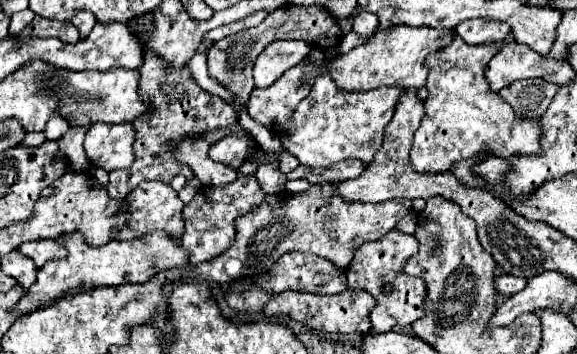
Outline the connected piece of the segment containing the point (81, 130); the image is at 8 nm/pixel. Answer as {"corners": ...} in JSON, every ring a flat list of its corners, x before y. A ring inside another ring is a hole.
{"corners":[[70,127,70,131,66,131,58,141,60,151,68,157,68,161,74,165,74,169,80,173,84,173,90,167,84,147,82,147,84,135,86,135,86,127]]}

